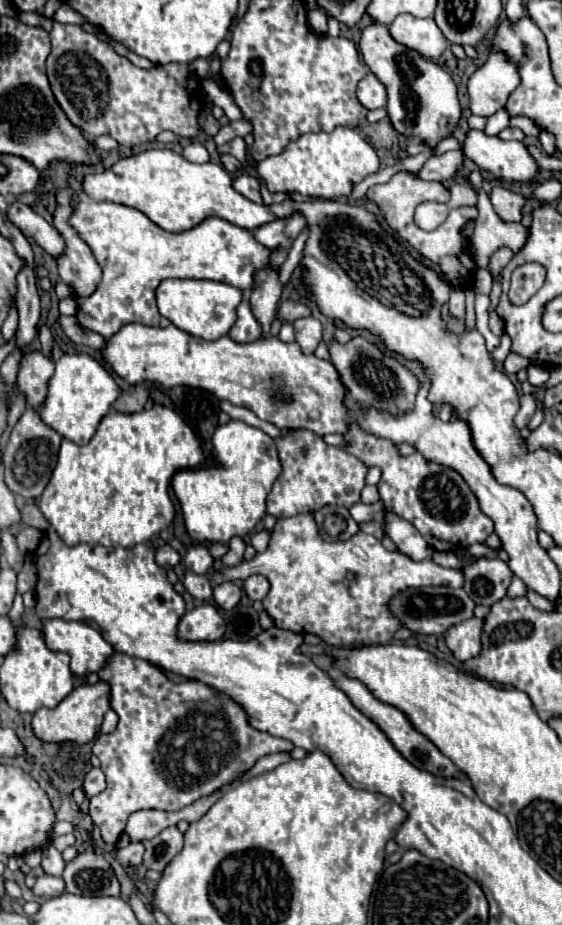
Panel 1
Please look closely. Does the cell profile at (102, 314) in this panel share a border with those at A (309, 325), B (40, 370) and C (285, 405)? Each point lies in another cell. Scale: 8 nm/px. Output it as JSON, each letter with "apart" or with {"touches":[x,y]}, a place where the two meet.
{"A":"apart","B":"apart","C":{"touches":[127,323]}}

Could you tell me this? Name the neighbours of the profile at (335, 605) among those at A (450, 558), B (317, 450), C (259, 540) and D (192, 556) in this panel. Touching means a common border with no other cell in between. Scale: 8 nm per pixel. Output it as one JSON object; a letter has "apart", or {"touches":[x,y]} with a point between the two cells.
{"A":{"touches":[443,566]},"B":{"touches":[295,515]},"C":{"touches":[268,543]},"D":{"touches":[212,567]}}

